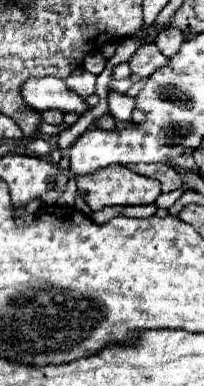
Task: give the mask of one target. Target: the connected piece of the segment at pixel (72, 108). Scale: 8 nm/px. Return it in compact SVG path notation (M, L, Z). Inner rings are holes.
M30 78L22 86L22 96L36 110L56 108L64 114L76 112L78 116L90 110L86 100L76 92L68 90L64 86L64 80L58 80L58 78Z

